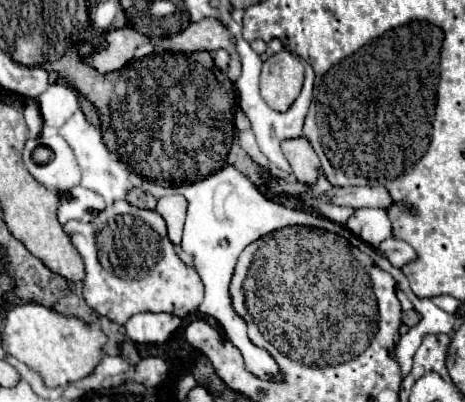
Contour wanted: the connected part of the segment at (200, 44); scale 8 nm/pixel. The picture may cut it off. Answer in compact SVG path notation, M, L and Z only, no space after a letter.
M203 19L199 23L191 23L179 35L167 39L151 39L151 43L159 45L165 51L175 53L197 53L197 51L217 51L225 49L231 55L231 61L239 61L235 51L233 33L219 19Z

